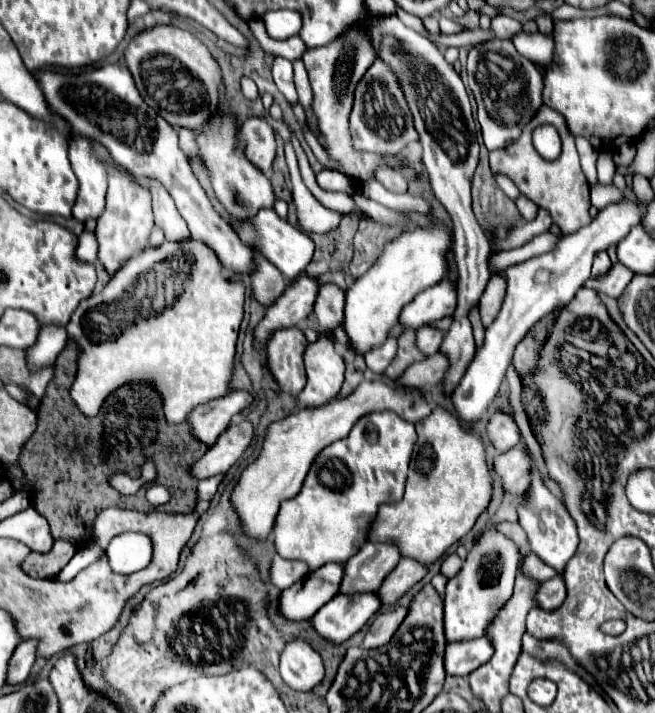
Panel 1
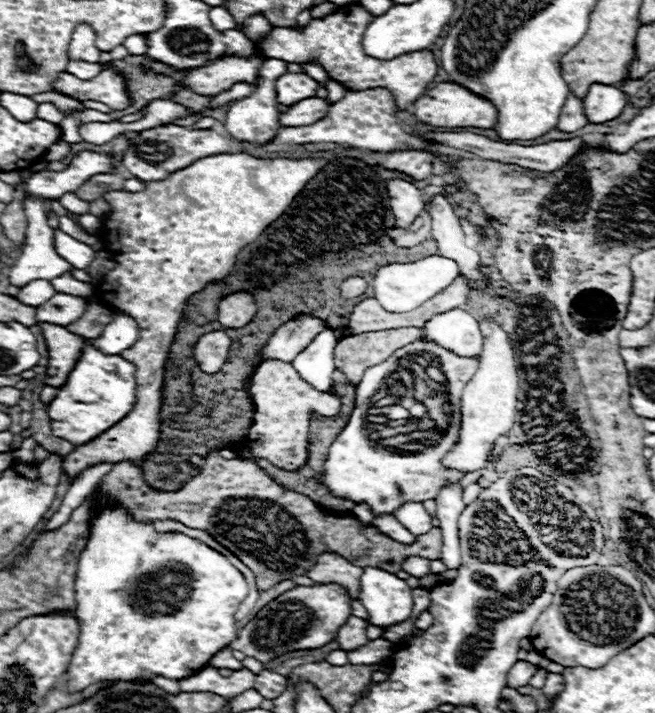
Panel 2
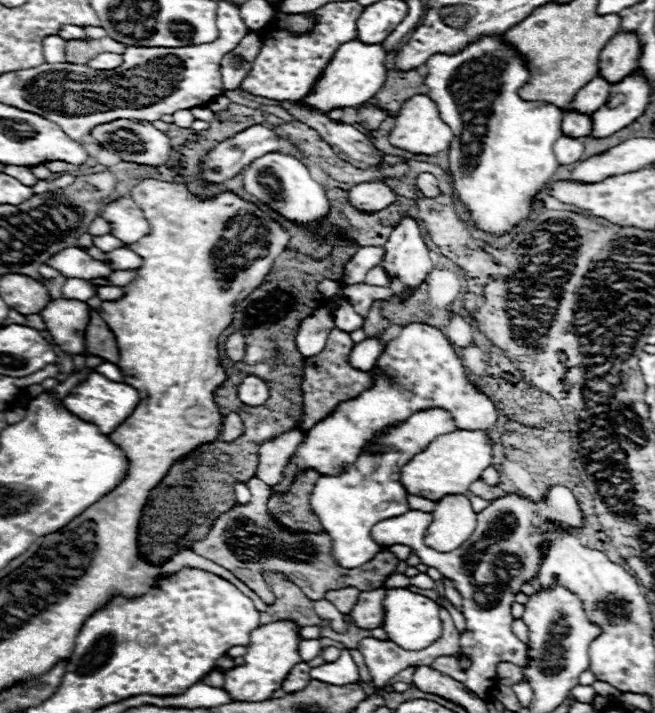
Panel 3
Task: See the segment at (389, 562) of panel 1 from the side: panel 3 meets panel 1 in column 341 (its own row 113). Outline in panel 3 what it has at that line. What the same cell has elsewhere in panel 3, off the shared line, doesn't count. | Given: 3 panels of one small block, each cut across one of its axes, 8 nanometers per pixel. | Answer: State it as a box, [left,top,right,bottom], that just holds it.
[564,76,610,114]

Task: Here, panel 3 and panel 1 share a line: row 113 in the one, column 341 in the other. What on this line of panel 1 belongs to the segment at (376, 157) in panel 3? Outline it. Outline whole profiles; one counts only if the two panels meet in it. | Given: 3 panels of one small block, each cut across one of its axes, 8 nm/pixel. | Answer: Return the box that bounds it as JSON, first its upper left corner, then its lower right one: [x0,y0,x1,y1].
[314,282,344,330]

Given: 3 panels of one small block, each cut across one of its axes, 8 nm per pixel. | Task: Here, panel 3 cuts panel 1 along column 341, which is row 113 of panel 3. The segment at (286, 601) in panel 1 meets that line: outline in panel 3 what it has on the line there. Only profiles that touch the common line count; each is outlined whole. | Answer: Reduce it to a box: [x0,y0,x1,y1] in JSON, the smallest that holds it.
[562,112,592,138]

